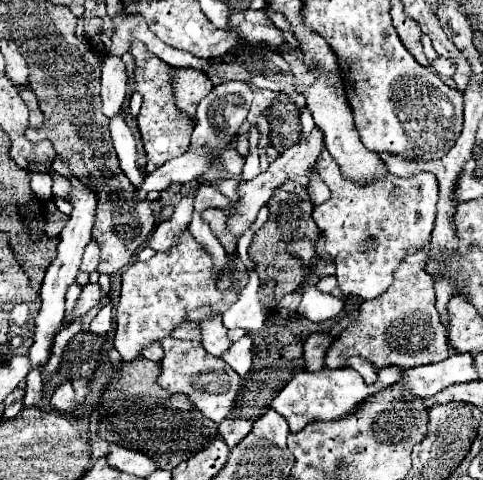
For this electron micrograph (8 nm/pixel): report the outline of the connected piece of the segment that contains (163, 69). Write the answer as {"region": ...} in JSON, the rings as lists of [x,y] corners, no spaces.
{"region":[[[132,41],[128,53],[132,53],[134,61],[136,61],[136,69],[134,69],[134,81],[136,81],[136,91],[142,95],[142,109],[136,117],[138,123],[138,131],[142,135],[142,143],[144,143],[144,151],[146,151],[146,173],[156,171],[160,165],[164,165],[166,161],[180,157],[182,153],[188,151],[190,147],[190,135],[192,135],[192,125],[190,121],[176,109],[174,105],[174,95],[172,95],[172,81],[170,81],[170,69],[168,65],[164,65],[164,61],[160,61],[154,53],[150,53],[146,49],[144,43],[140,41]]]}

